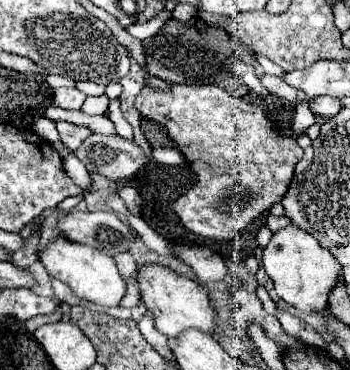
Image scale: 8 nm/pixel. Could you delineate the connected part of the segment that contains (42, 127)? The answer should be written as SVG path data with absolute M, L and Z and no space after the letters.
M36 117L33 124L35 124L35 133L42 139L53 143L59 140L59 133L56 129L55 123L45 117Z

